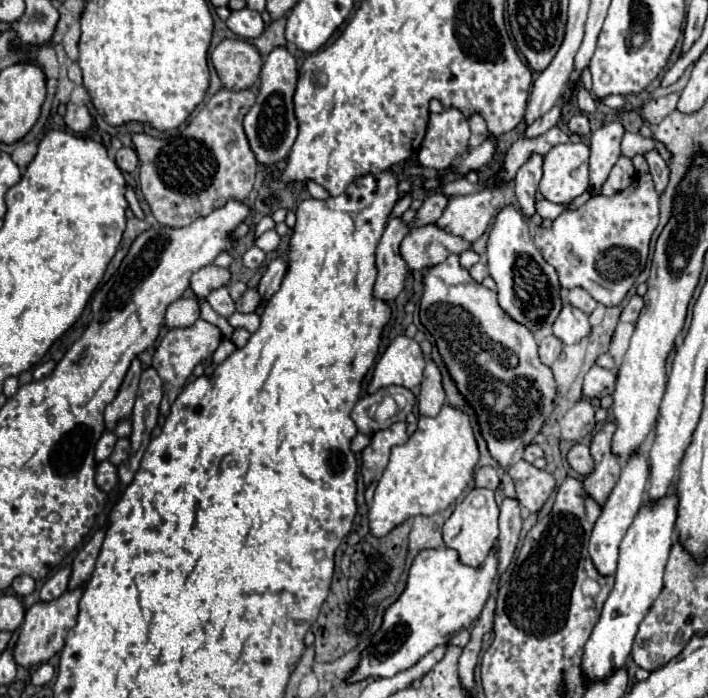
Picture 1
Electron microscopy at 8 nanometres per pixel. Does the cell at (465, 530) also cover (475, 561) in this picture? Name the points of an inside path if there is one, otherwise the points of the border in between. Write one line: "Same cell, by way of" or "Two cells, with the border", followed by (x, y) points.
Same cell, by way of (472, 545)

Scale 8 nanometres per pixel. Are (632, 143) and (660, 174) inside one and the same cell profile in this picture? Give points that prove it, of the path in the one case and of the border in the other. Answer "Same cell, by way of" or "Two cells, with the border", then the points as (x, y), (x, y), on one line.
Two cells, with the border (644, 155), (646, 152), (652, 151), (654, 148), (657, 148), (658, 152), (660, 152), (660, 154), (664, 157), (664, 160), (668, 161)

